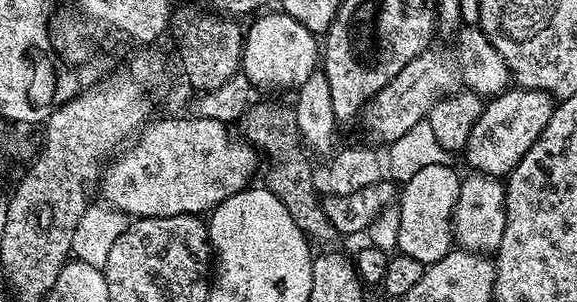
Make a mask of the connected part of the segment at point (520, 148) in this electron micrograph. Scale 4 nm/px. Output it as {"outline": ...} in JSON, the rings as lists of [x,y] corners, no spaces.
{"outline":[[[509,87],[496,94],[485,104],[482,115],[478,115],[478,123],[470,130],[470,139],[462,151],[462,157],[468,160],[467,168],[491,177],[507,178],[526,151],[534,147],[538,135],[542,135],[553,108],[552,96],[537,89]]]}

